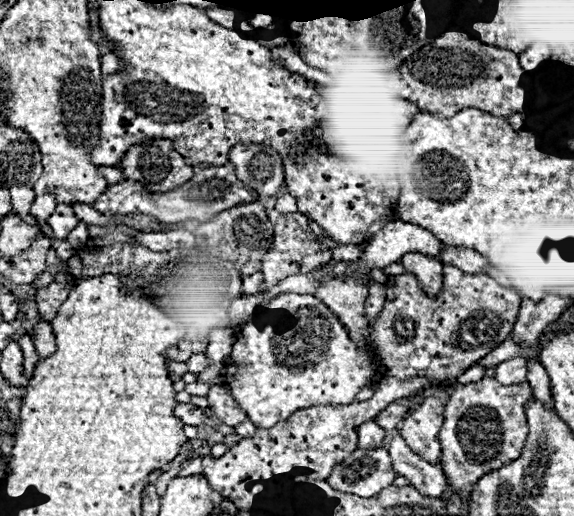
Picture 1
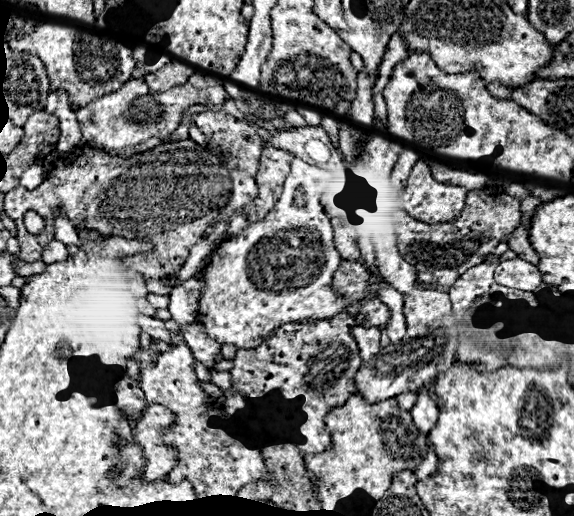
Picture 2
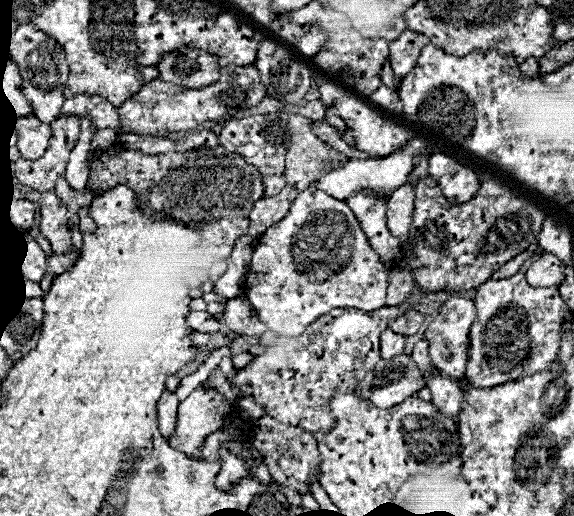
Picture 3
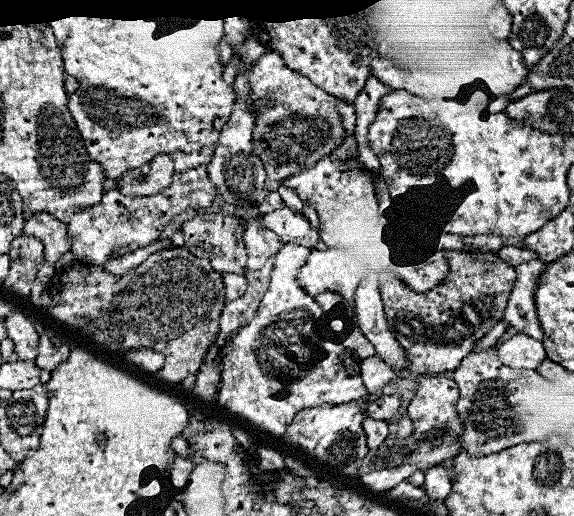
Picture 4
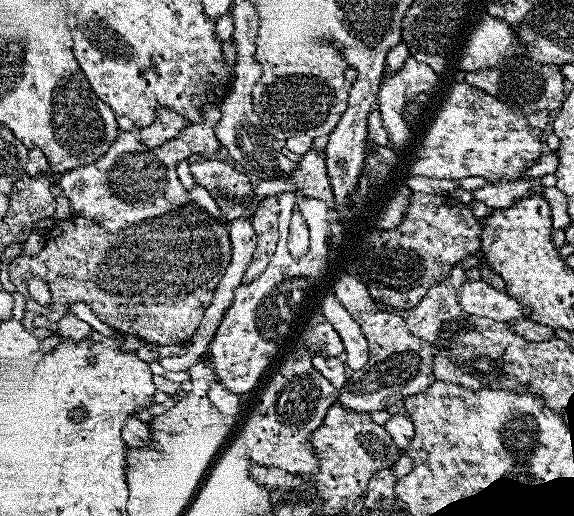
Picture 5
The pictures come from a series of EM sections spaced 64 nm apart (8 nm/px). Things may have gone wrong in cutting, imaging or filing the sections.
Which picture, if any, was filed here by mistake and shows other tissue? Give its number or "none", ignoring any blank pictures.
none

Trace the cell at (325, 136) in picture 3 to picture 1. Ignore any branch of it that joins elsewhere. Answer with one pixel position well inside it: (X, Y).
(348, 254)

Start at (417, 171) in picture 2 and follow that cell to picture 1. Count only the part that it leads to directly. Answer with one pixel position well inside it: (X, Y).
(427, 271)

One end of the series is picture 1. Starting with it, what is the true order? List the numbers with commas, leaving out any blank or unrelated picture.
1, 3, 4, 2, 5

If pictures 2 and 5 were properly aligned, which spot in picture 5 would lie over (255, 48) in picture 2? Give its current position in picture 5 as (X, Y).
(244, 76)

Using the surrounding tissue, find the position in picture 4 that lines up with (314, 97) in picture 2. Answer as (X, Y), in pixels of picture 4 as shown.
(297, 145)

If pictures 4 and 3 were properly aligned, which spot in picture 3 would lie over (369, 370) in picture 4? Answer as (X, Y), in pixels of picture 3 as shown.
(393, 281)

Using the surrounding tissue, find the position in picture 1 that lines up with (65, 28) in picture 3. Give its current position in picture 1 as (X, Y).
(36, 130)

